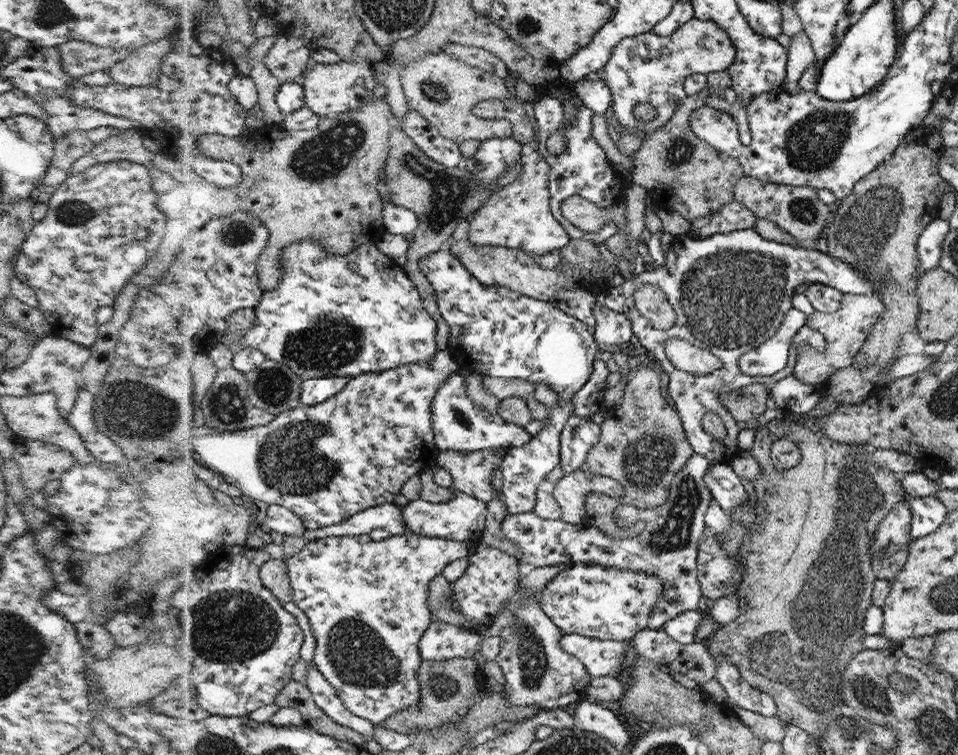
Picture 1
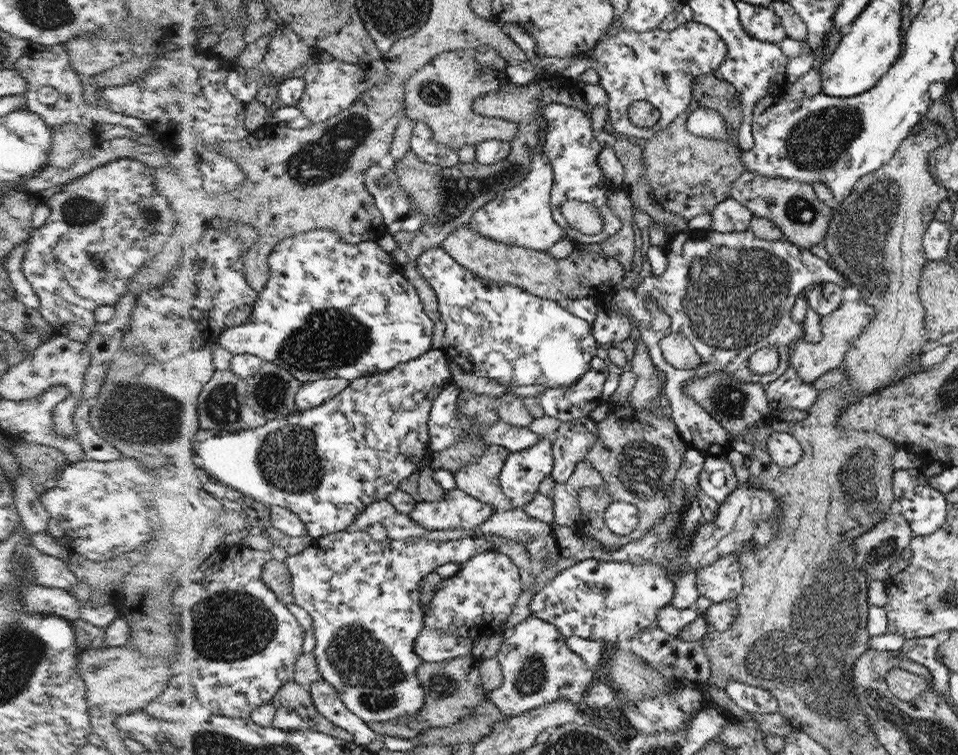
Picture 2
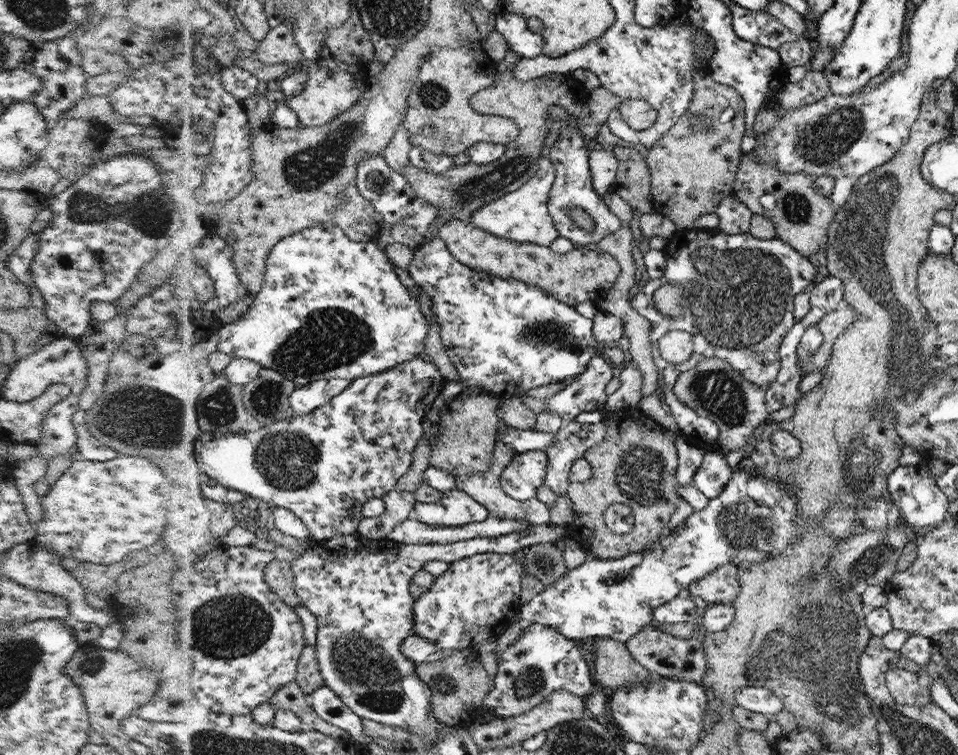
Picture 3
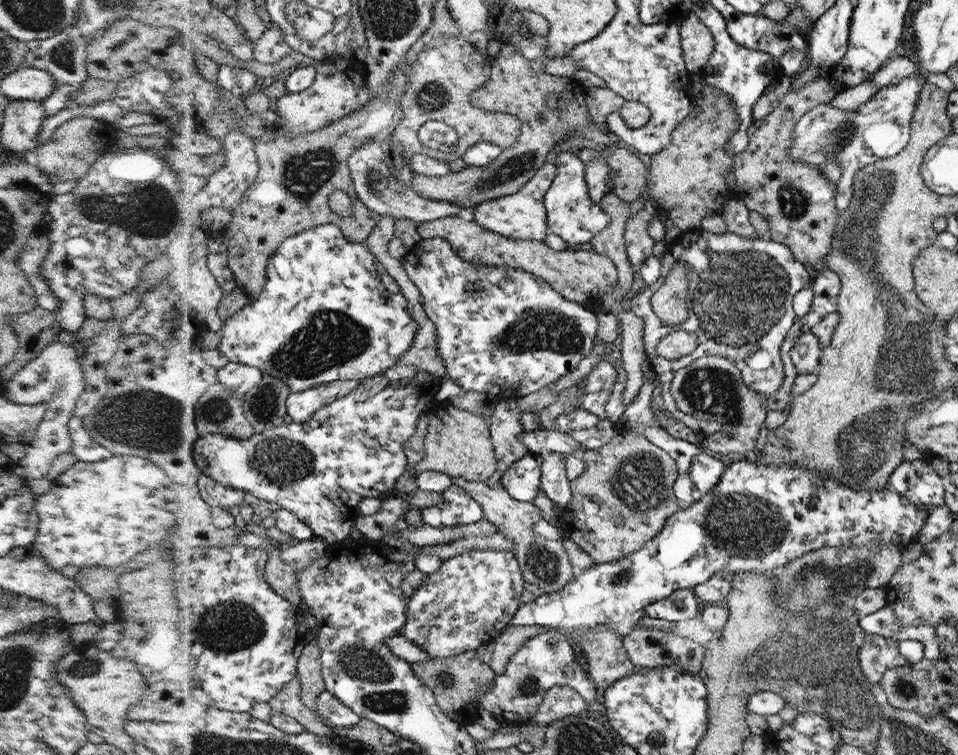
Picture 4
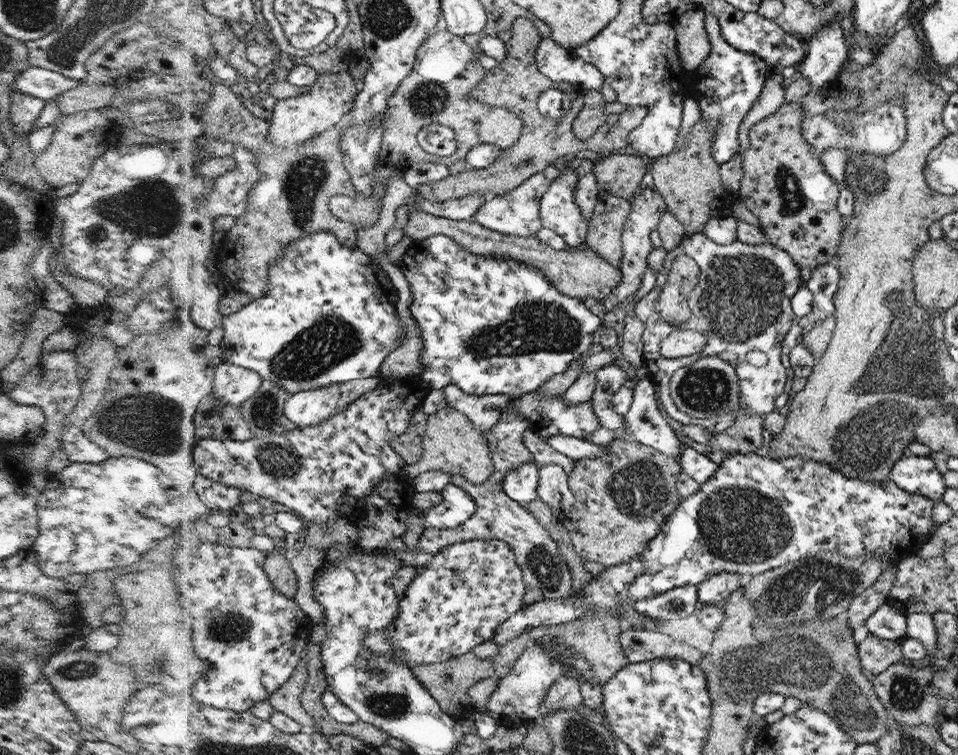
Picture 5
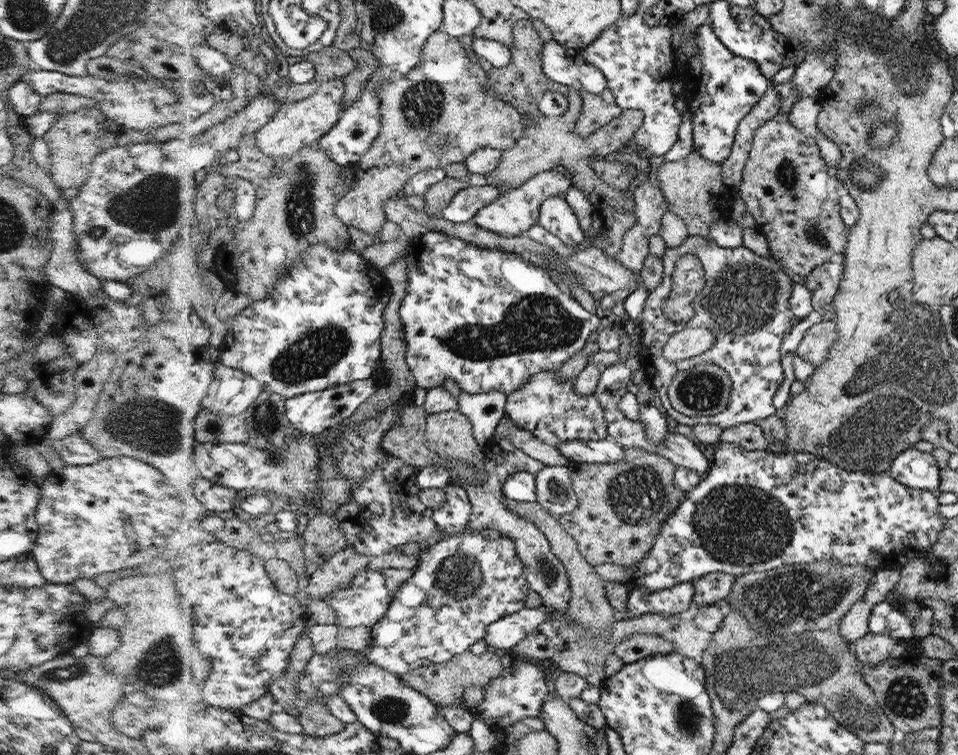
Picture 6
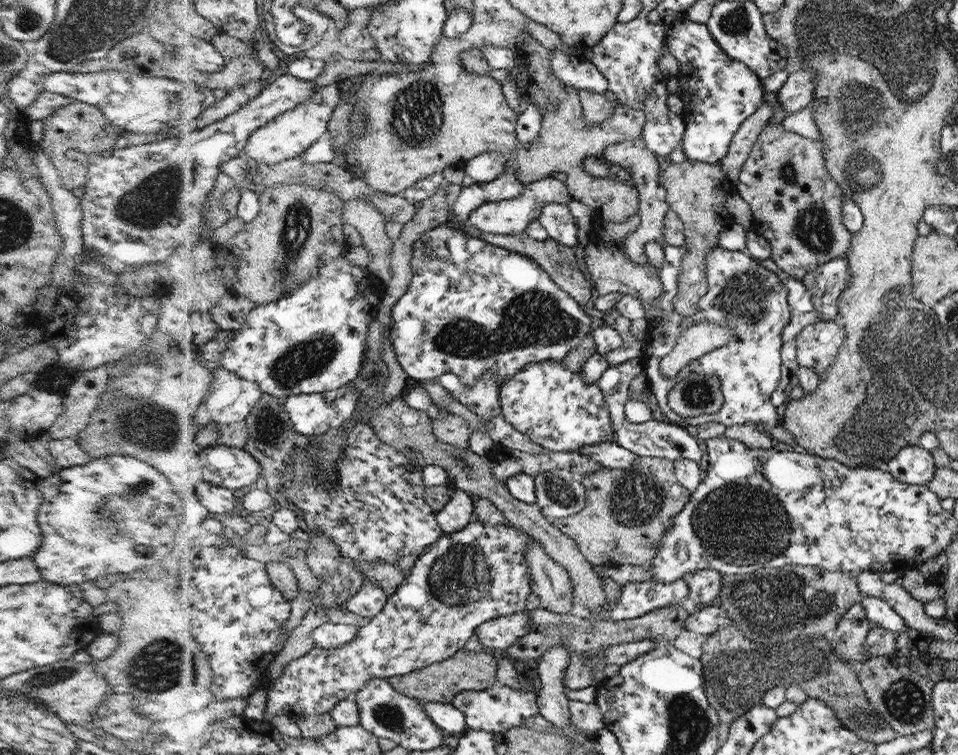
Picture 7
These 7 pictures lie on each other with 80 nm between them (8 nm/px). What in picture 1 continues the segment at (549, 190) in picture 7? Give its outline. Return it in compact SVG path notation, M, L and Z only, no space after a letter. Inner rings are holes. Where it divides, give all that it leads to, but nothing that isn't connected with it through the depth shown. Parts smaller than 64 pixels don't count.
M538 151L522 156L525 165L518 180L495 192L470 216L469 240L475 246L498 246L526 251L538 257L560 250L571 240L567 229L552 211L552 193L549 191L550 165Z

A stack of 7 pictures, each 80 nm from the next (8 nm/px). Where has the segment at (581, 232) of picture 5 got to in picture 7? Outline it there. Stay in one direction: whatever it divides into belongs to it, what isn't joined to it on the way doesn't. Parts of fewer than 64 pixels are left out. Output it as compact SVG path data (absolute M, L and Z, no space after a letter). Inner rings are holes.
M560 201L549 203L541 211L539 221L553 240L568 247L579 245L577 219L569 211L568 203Z

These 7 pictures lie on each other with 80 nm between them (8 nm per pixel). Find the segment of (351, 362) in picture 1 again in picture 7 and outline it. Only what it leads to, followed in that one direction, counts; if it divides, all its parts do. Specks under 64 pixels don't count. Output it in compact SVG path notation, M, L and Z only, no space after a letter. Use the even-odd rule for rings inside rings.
M341 256L340 258L333 258L329 260L327 264L323 265L323 269L317 278L307 280L304 284L301 284L297 288L296 292L293 292L290 296L283 296L280 300L271 302L270 304L257 305L247 316L246 322L243 324L242 329L235 331L235 339L230 341L230 346L227 348L223 358L223 366L237 372L242 378L250 380L252 382L258 382L262 390L265 393L277 396L278 398L291 397L294 395L308 394L308 393L322 393L332 392L357 379L362 373L365 367L365 360L369 353L369 332L371 324L376 318L376 311L378 306L382 306L384 302L384 296L386 296L387 284L383 284L379 281L378 276L371 272L369 269L361 268L348 261L348 258Z

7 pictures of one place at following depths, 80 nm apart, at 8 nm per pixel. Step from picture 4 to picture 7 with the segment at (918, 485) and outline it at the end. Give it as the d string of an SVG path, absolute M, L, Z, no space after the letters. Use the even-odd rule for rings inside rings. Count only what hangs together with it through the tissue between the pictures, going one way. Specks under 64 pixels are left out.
M918 445L902 448L888 463L888 473L905 484L926 486L934 480L936 470L931 452Z

